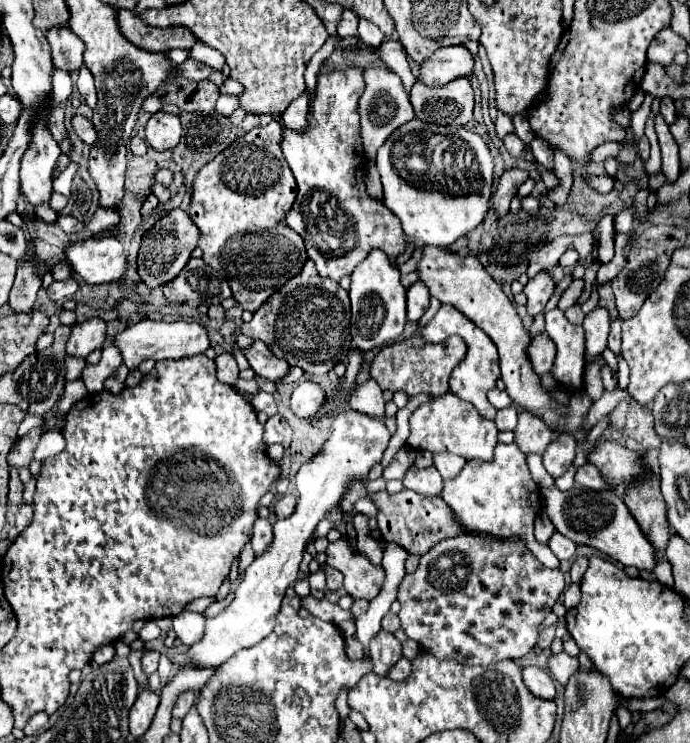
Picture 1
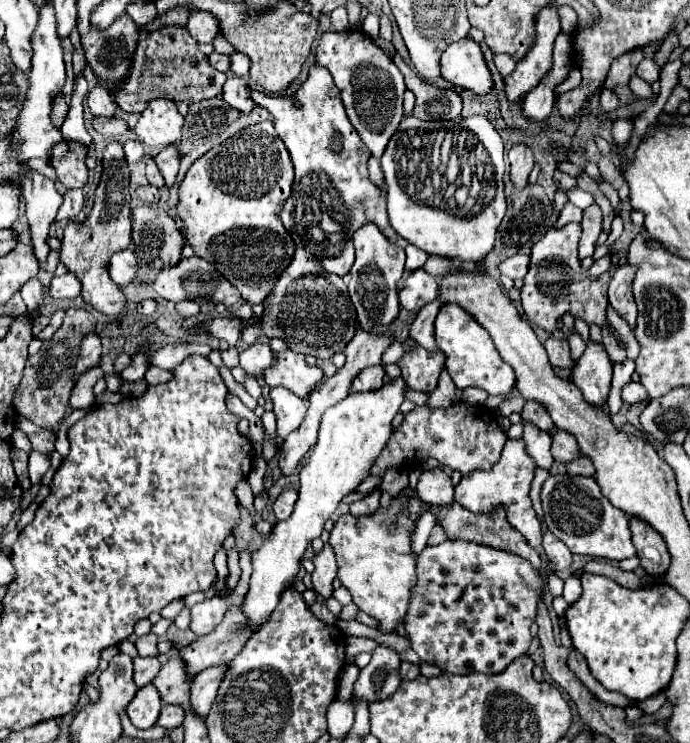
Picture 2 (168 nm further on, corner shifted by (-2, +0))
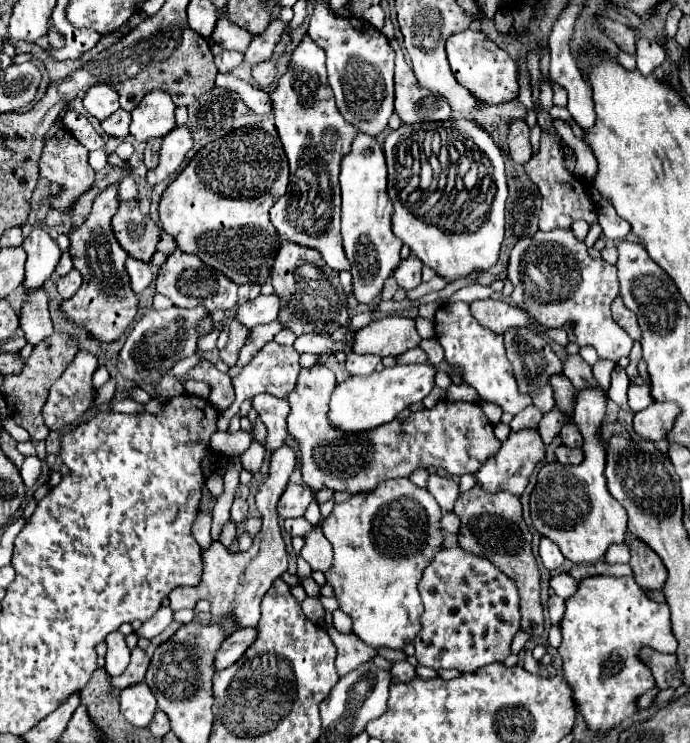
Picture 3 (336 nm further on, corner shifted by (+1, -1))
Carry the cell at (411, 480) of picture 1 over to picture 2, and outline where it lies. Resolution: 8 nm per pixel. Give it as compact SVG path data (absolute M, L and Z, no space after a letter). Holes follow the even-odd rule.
M435 467L431 471L423 471L415 491L417 491L417 497L423 503L445 505L445 503L453 501L453 483L451 483L451 477L441 467Z

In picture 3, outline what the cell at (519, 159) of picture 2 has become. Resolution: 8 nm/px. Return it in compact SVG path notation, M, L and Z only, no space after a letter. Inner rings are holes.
M520 118L510 120L510 124L508 124L508 148L510 148L510 156L516 164L526 164L532 156L530 128Z

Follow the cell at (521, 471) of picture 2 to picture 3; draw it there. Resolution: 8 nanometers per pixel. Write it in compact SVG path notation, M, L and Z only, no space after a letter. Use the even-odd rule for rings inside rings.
M526 428L526 430L518 430L518 432L510 432L510 436L502 442L500 450L488 458L488 462L476 472L478 482L482 484L484 490L488 492L496 492L496 490L510 490L516 496L520 496L528 484L528 478L534 470L534 466L538 462L542 462L546 458L546 448L544 442L538 434L538 430L534 428Z

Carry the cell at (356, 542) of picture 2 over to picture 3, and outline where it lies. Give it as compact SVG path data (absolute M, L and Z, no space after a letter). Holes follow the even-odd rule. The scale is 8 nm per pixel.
M408 478L386 480L376 490L356 494L342 504L336 504L332 514L324 520L324 536L334 548L334 560L330 570L324 572L328 584L334 588L334 596L340 602L340 610L352 618L354 634L372 648L402 650L408 642L414 642L420 632L422 600L418 582L430 558L442 550L444 530L440 526L442 510L426 488L412 484Z

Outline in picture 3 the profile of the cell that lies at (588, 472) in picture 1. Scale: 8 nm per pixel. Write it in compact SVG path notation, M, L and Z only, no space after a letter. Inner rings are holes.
M558 446L556 448L556 458L558 458L560 464L580 464L582 462L582 450L580 448Z

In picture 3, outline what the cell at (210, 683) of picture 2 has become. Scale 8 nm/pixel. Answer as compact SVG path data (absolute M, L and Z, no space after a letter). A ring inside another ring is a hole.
M250 626L250 628L238 628L234 630L220 646L218 654L216 654L216 660L214 660L214 666L216 670L224 670L228 666L232 666L250 646L252 642L256 640L258 632L256 632L256 626Z

